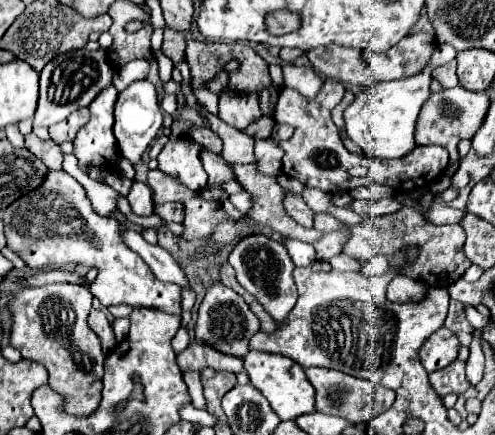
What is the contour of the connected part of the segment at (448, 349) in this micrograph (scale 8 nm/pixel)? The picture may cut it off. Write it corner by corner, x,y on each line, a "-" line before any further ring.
439,328
423,346
421,346
421,364
427,372
441,370
457,360
459,340
449,328

